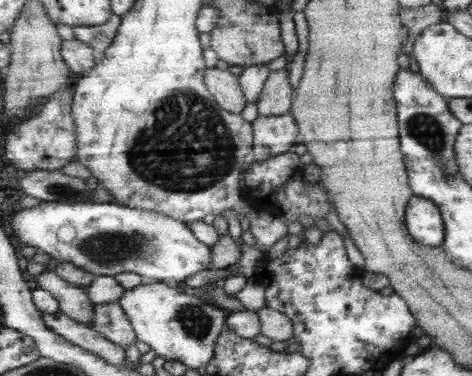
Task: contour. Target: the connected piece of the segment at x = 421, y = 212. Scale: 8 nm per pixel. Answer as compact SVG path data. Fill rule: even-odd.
M413 195L406 209L406 224L413 240L437 248L443 242L440 208L430 199Z

